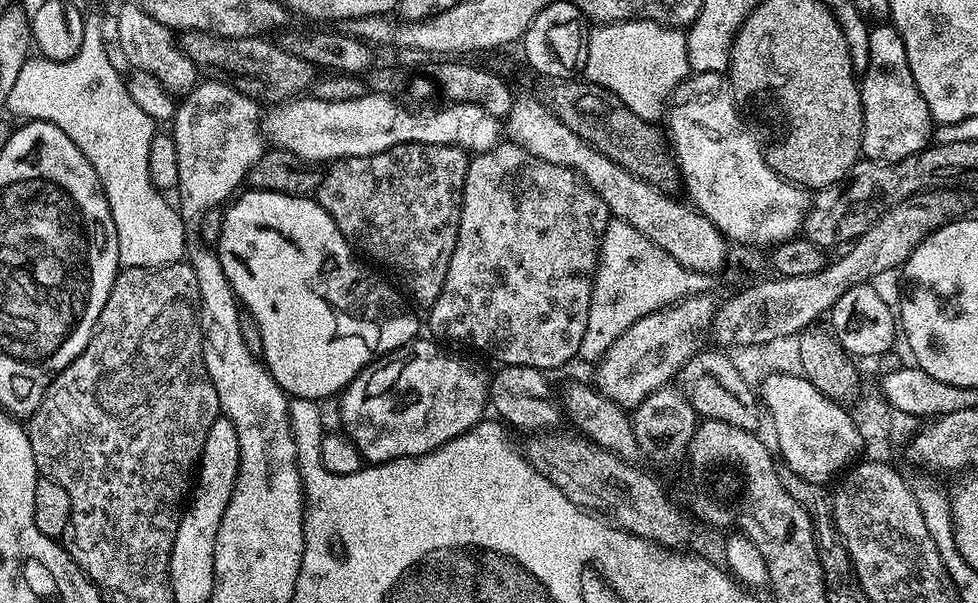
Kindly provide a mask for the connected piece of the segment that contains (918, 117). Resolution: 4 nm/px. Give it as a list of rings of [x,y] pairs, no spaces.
[[[880,22],[869,31],[868,37],[872,40],[896,40],[896,106],[862,107],[864,128],[861,130],[861,153],[872,162],[907,160],[929,147],[928,135],[934,129],[934,121],[926,106],[926,98],[922,98],[914,82],[914,74],[910,74],[910,66],[906,62],[906,46],[898,30],[891,23]]]

